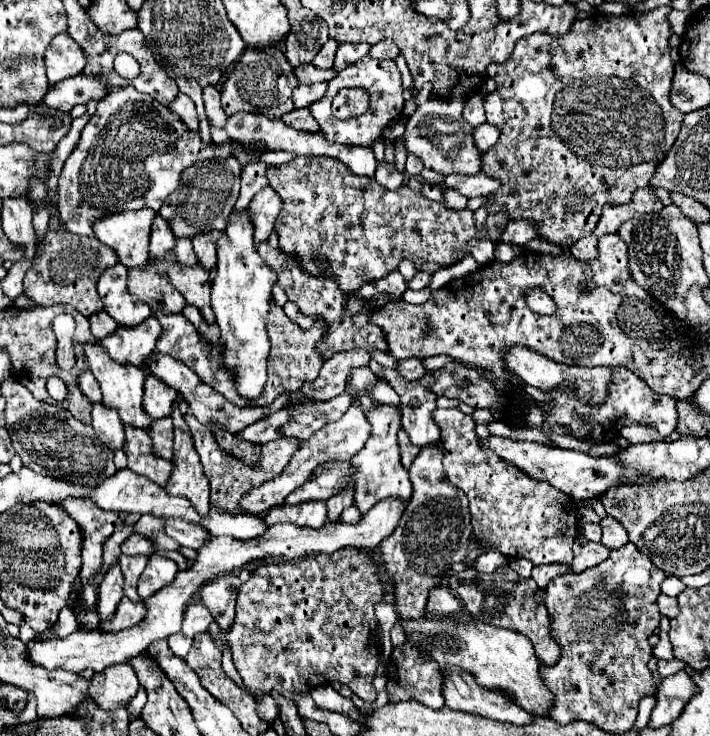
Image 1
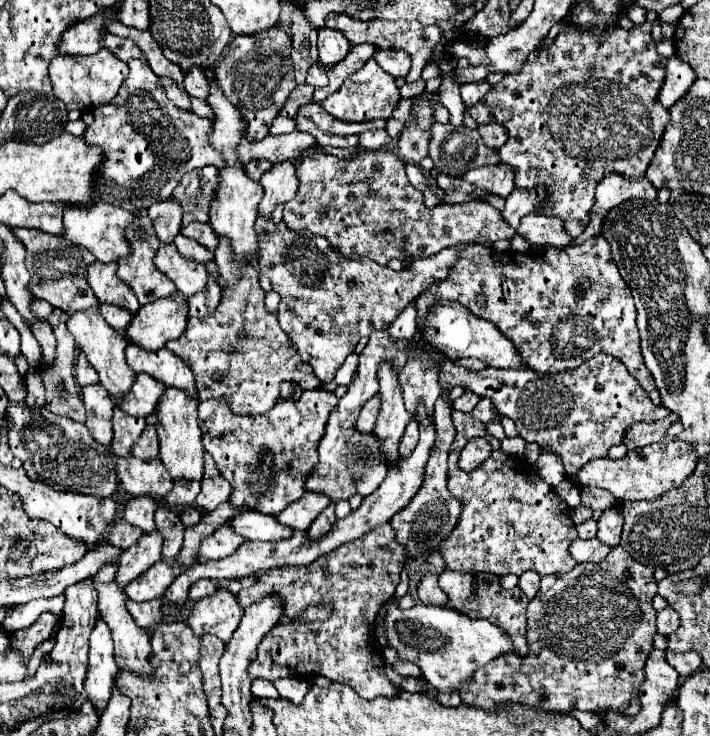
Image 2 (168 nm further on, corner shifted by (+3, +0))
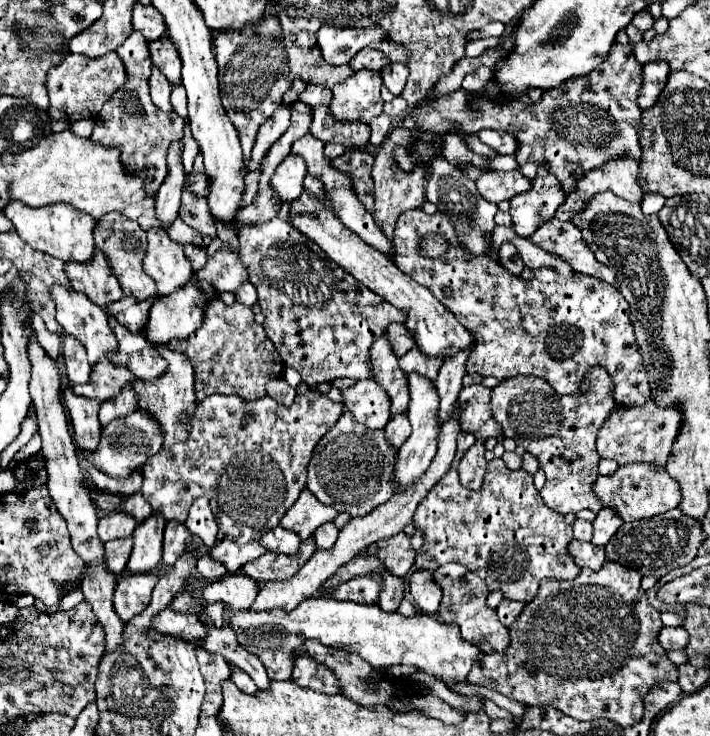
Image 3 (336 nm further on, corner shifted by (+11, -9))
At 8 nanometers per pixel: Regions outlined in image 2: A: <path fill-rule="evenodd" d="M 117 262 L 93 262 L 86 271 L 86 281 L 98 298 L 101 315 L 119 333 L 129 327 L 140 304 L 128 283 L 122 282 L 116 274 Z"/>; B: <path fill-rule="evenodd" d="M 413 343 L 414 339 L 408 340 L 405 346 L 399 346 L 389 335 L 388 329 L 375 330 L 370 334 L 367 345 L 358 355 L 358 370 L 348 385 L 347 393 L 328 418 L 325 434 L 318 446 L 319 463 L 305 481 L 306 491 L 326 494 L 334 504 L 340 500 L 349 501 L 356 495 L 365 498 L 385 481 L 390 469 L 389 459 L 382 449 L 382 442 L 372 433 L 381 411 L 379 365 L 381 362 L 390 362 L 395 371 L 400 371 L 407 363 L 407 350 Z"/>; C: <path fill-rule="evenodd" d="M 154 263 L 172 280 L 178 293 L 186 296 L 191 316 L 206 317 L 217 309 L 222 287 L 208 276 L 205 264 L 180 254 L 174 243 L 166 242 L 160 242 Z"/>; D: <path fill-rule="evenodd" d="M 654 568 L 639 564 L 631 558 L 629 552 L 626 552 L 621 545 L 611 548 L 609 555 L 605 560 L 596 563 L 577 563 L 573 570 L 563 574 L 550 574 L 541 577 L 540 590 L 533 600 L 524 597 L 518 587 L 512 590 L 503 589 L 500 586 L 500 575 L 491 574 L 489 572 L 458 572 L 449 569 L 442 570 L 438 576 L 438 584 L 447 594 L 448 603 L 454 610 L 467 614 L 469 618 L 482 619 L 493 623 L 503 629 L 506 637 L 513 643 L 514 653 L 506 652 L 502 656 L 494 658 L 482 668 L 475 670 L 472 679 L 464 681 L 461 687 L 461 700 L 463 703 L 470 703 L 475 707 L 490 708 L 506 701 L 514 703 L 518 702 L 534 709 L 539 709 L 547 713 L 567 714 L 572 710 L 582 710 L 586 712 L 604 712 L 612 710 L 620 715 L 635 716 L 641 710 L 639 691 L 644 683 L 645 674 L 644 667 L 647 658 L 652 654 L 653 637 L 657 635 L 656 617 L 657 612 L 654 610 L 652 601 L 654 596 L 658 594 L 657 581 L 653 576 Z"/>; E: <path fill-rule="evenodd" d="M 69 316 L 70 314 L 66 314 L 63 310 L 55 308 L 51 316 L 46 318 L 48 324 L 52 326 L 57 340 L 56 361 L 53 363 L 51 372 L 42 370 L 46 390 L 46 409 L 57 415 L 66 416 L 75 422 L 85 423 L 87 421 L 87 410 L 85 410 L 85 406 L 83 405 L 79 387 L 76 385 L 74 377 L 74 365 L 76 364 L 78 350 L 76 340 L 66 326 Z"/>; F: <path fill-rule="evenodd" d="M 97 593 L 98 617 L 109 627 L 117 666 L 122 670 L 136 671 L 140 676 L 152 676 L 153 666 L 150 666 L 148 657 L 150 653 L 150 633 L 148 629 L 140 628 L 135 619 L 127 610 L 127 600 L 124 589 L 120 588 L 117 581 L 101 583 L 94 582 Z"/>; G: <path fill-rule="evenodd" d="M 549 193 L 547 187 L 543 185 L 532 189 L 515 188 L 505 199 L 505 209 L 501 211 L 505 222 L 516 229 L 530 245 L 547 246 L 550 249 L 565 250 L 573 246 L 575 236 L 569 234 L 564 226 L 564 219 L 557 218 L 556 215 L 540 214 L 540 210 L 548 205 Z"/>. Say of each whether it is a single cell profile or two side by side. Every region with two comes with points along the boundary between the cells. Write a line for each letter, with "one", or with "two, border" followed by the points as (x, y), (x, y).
A: two, border (100, 303), (121, 305), (133, 315)
B: two, border (377, 390), (362, 406), (355, 422), (358, 430), (371, 433)
C: two, border (208, 276), (205, 282), (205, 289), (194, 293), (187, 299)
D: two, border (530, 601), (525, 609), (525, 639), (528, 651), (525, 655), (514, 653)
E: one
F: one
G: two, border (539, 213), (530, 213), (525, 216), (519, 222), (516, 229)

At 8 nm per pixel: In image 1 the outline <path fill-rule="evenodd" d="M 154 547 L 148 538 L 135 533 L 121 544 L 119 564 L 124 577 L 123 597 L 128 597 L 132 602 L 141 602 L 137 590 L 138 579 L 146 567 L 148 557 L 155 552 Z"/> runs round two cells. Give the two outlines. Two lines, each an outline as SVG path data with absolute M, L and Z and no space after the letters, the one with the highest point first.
M133 533L128 538L125 538L124 543L121 544L121 554L125 556L136 557L150 557L153 554L154 547L152 541L141 536L141 534Z
M125 554L119 556L119 564L124 577L123 597L128 597L132 602L141 602L137 584L147 562L148 557L125 556Z

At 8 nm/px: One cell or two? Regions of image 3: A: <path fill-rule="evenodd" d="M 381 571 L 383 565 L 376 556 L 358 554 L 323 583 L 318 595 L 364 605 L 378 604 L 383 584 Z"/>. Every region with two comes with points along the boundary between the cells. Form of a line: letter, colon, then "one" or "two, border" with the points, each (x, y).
A: two, border (380, 573), (370, 571), (354, 576), (349, 580), (328, 588), (323, 594)

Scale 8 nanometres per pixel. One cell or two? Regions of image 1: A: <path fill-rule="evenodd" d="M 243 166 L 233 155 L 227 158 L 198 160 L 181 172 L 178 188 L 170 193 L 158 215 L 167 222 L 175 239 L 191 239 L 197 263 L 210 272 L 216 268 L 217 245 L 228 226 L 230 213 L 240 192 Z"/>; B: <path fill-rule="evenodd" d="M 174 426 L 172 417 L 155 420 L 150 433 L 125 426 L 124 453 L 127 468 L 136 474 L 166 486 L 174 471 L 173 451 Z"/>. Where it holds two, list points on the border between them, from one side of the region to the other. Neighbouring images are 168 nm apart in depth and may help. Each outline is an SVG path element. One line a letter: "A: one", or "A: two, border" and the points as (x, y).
A: two, border (222, 233), (219, 230), (197, 233), (191, 239)
B: two, border (149, 433), (153, 451), (170, 461)

